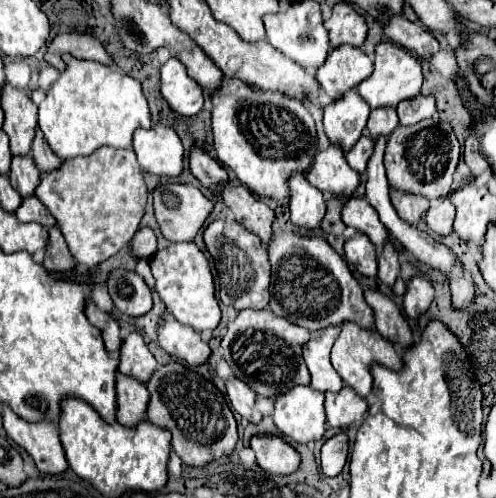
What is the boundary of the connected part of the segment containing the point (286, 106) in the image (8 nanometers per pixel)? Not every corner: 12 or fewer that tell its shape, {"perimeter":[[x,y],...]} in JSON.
{"perimeter":[[211,92],[213,146],[241,184],[281,200],[307,170],[309,110],[281,92]]}

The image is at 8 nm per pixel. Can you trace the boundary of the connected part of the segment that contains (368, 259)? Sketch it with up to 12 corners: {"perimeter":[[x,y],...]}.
{"perimeter":[[363,232],[345,242],[347,262],[377,276],[377,250]]}

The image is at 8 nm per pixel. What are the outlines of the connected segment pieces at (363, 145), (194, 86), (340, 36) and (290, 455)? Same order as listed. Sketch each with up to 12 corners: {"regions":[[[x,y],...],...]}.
{"regions":[[[367,134],[345,154],[353,170],[365,172],[373,152]],[[169,58],[161,66],[161,94],[183,116],[205,102],[185,64]],[[347,2],[325,20],[331,46],[361,46],[367,22]],[[275,434],[253,436],[249,446],[265,472],[287,476],[299,452]]]}

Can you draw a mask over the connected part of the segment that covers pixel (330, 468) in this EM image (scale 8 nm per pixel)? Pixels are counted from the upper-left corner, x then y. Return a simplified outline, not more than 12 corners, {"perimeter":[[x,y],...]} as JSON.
{"perimeter":[[347,434],[321,448],[321,470],[337,476],[349,456]]}

